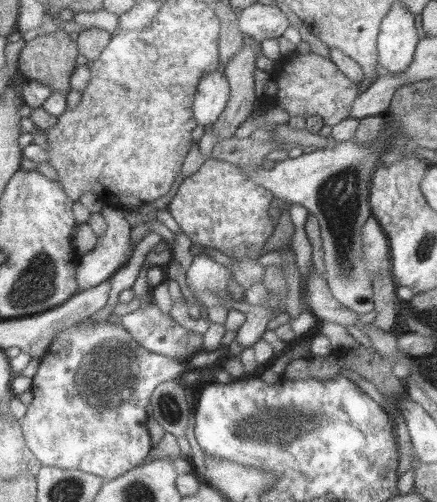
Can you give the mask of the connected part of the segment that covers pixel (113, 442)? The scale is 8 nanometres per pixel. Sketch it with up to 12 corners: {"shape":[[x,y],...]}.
{"shape":[[123,325],[48,344],[20,418],[42,465],[105,482],[153,449],[147,404],[191,367]]}

